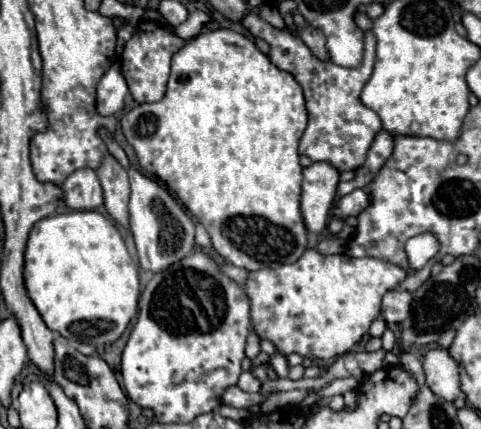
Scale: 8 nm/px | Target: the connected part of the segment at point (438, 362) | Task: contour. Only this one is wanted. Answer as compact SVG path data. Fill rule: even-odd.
M434 348L424 356L424 374L428 388L436 396L454 402L462 394L458 380L458 364L452 360L452 356L448 356L446 350Z

